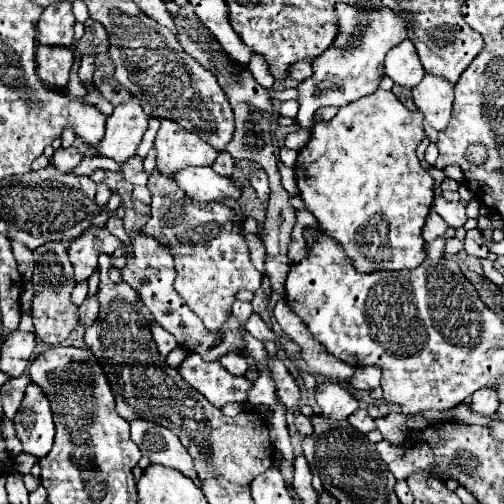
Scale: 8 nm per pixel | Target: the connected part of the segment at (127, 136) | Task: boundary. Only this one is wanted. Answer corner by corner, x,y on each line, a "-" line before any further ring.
129,97
125,103
117,105
107,117
105,137
99,145
97,155
111,157
119,163
133,157
147,131
147,121
149,115
145,113
137,97

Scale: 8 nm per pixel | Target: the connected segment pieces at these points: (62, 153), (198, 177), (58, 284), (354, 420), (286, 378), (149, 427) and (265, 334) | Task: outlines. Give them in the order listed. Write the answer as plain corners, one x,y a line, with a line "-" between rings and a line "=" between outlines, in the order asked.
59,147
57,151
55,151
55,155
51,157
51,163
57,167
57,171
61,171
61,173
73,173
73,169
81,163
81,159
83,159
83,153
79,151
79,149
75,149
75,147
69,147
69,149
63,149
63,147
=
187,167
173,179
187,195
201,201
223,201
241,197
241,187
231,177
221,177
211,167
=
53,241
51,245
43,245
35,249
35,271
33,271
33,323
35,323
35,333
39,339
51,345
59,345
69,337
69,333
79,325
79,313
77,305
71,301
71,291
75,287
75,277
73,277
73,265
67,255
67,247
61,241
=
357,409
349,419
347,419
357,431
361,433
369,433
375,429
375,423
373,423
373,417
369,417
367,409
=
267,359
267,365
269,365
269,371
273,373
279,399
283,401
283,405
287,405
287,409
293,409
297,405
297,401
301,399
301,389
297,385
297,381
287,371
287,367
283,365
281,359
=
135,419
131,421
131,439
139,445
141,453
151,459
151,463
183,471
183,475
201,485
187,449
181,445
179,437
173,431
147,419
=
257,313
251,315
251,319
247,321
245,329
247,329
253,337
257,337
259,341
277,341
277,339
279,339
279,337
261,321
261,317
259,317

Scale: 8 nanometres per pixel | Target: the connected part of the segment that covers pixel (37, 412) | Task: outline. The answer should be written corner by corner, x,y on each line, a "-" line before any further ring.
37,385
27,387
21,407
13,419
17,439
23,445
23,453
33,455
35,459
43,459
53,447
53,413
47,397
39,391

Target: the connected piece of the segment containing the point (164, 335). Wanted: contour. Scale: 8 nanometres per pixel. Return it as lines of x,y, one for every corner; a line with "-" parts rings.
151,323
151,335
153,335
153,341
157,343
157,349
161,355
167,355
169,351
173,351
177,347
175,343
175,337
171,333
167,333
167,329
163,329
159,323

